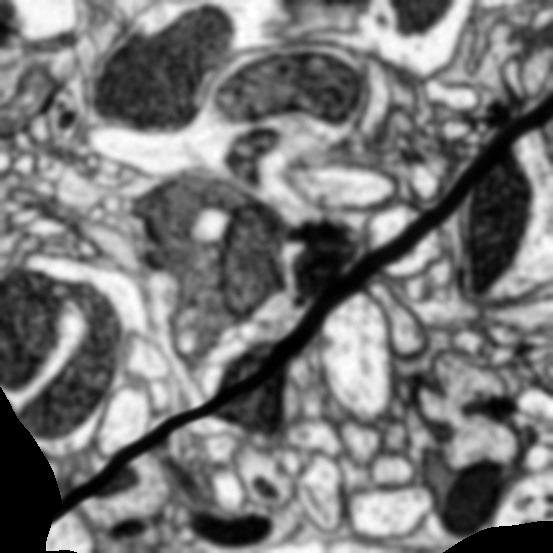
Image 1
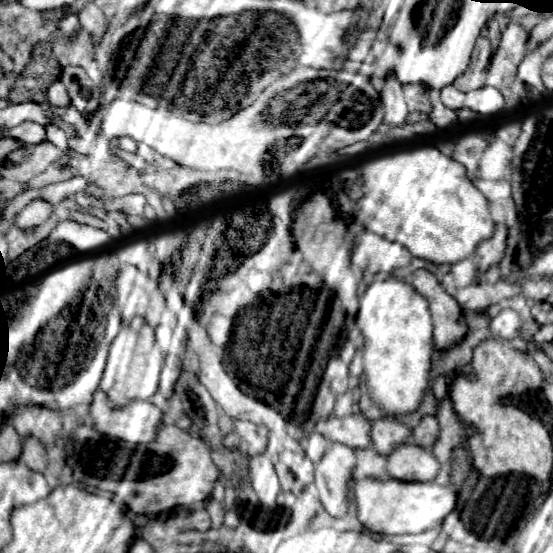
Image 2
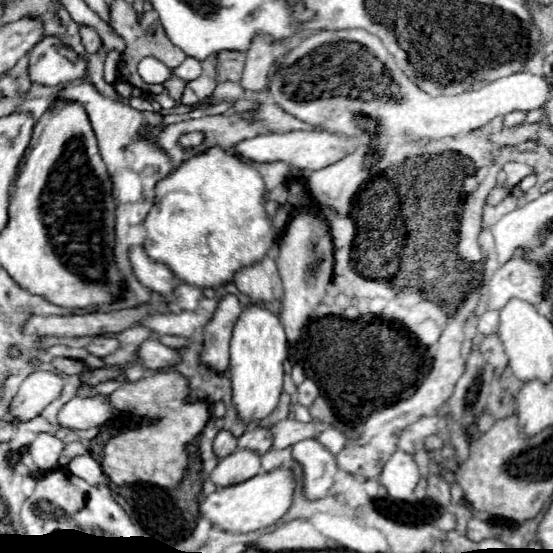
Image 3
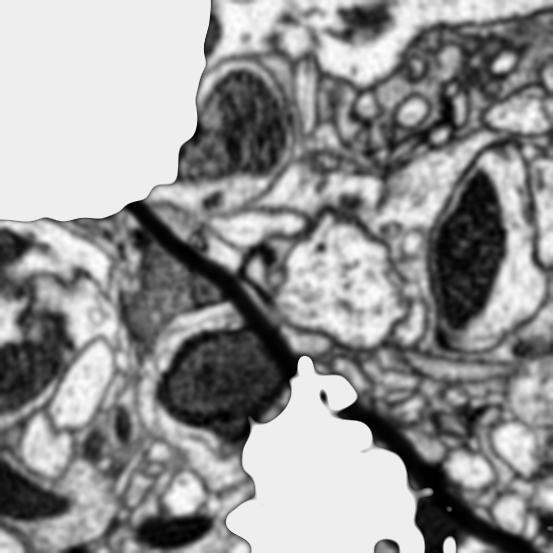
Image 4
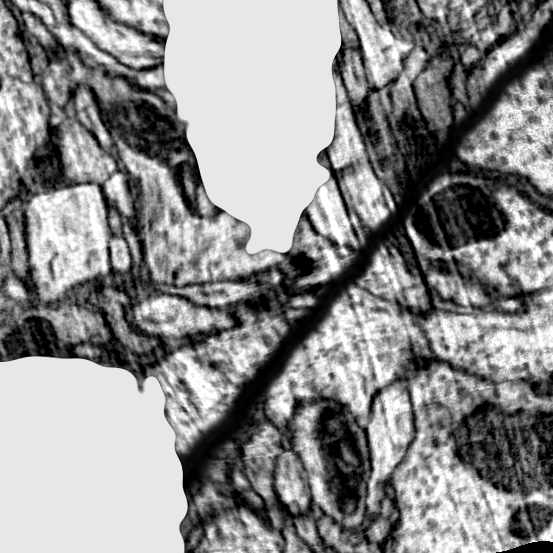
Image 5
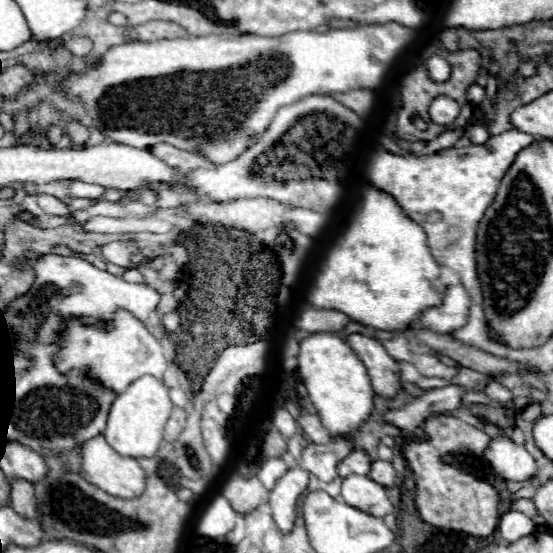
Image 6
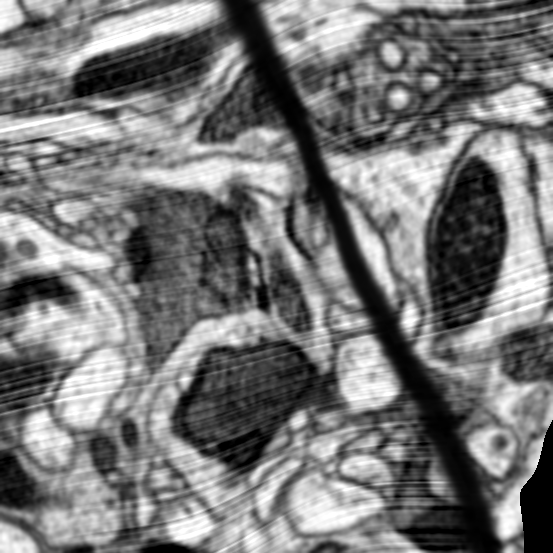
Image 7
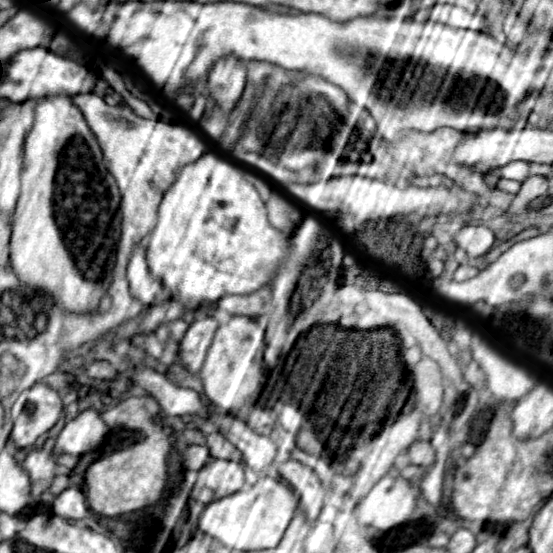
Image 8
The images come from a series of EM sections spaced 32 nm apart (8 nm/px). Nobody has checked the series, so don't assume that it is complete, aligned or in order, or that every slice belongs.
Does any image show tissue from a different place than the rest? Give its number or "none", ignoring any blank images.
5

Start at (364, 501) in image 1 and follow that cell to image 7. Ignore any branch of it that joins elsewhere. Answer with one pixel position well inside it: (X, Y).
(321, 504)

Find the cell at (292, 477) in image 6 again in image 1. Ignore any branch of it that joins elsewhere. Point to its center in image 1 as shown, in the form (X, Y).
(321, 495)

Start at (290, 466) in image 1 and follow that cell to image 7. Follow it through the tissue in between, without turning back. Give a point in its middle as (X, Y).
(268, 464)

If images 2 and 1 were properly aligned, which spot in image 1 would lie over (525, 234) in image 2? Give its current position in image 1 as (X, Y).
(470, 258)

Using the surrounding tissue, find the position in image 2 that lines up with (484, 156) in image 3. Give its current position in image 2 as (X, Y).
(164, 189)

